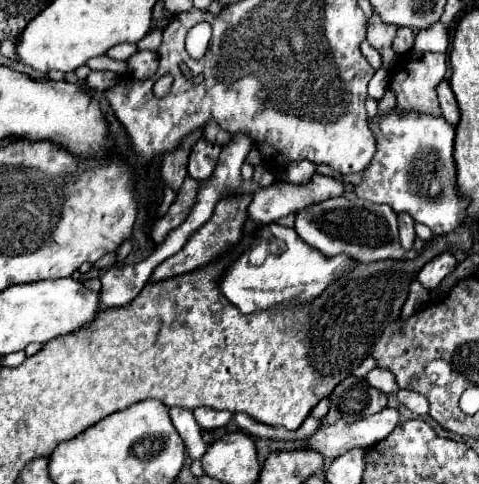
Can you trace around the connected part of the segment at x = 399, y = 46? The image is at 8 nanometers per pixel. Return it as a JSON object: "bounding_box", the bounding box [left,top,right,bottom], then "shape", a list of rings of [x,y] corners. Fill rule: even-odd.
{"bounding_box":[393,28,415,54],"shape":[[[399,28],[393,42],[393,50],[397,54],[405,54],[413,46],[413,40],[415,40],[415,32],[411,28]]]}

